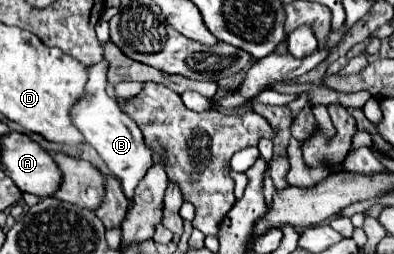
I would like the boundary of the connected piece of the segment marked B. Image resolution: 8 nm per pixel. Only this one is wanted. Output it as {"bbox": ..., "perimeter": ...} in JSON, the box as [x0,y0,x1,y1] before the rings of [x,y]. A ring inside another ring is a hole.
{"bbox":[71,61,151,201],"perimeter":[[[101,61],[101,65],[89,67],[89,71],[87,71],[89,73],[89,81],[85,85],[85,93],[71,107],[71,121],[83,133],[85,141],[97,149],[97,153],[107,163],[109,171],[115,177],[121,179],[123,193],[125,193],[127,199],[132,201],[133,191],[135,191],[137,183],[143,179],[143,175],[151,167],[151,151],[145,145],[143,135],[141,135],[137,123],[127,113],[123,113],[119,109],[115,99],[111,99],[105,93],[105,87],[107,87],[105,71],[107,71],[107,63],[105,61]]]}

